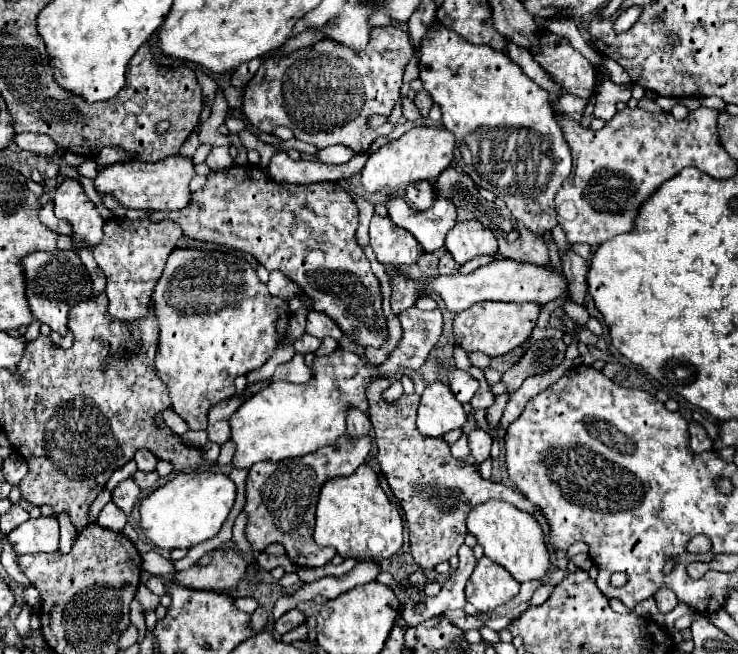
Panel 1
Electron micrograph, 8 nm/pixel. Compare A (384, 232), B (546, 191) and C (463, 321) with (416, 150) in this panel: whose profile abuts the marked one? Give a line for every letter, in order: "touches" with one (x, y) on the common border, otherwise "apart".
A: apart
B: touches (454, 142)
C: apart

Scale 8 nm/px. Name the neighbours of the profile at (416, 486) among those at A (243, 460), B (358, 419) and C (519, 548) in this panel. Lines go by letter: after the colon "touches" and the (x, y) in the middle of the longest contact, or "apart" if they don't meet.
A: touches (367, 398)
B: touches (370, 423)
C: touches (490, 500)

